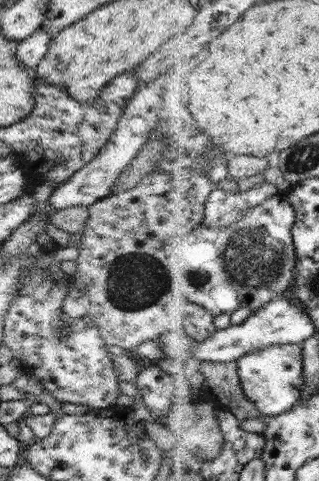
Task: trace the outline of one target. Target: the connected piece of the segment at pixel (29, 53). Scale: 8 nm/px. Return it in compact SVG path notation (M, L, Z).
M40 27L35 30L28 38L17 41L16 44L16 59L24 65L24 69L28 71L31 77L37 77L36 68L42 58L46 55L52 38Z

